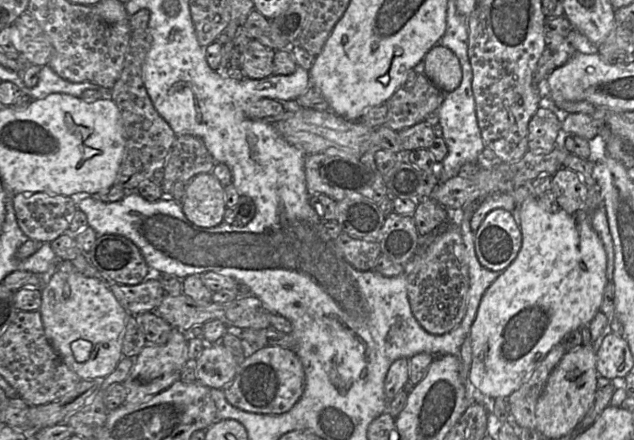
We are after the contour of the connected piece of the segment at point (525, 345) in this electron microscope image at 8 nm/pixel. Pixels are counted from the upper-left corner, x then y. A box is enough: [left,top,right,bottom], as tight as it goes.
[469,186,607,399]

